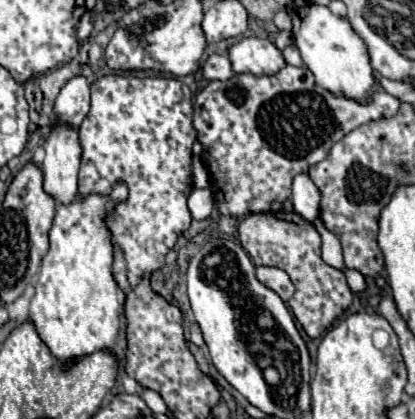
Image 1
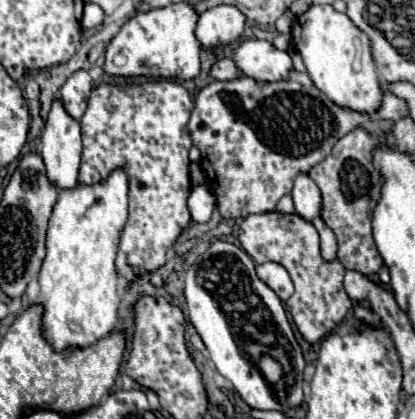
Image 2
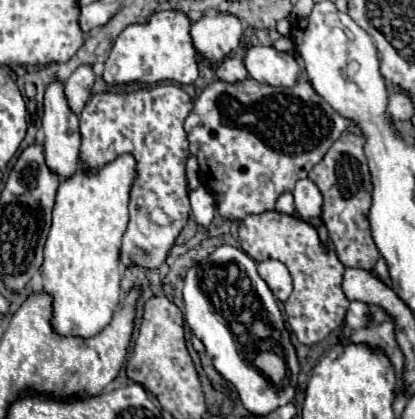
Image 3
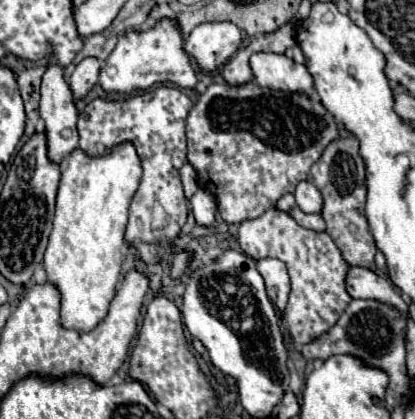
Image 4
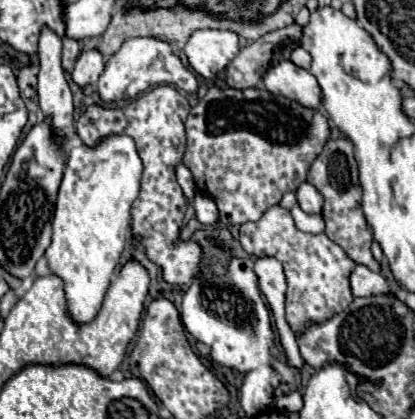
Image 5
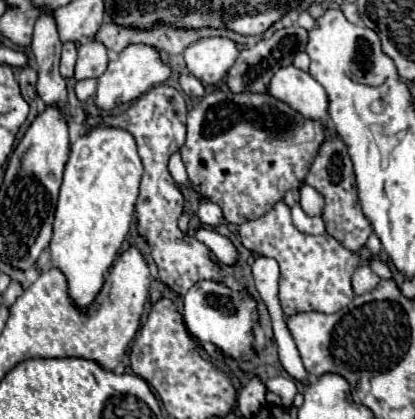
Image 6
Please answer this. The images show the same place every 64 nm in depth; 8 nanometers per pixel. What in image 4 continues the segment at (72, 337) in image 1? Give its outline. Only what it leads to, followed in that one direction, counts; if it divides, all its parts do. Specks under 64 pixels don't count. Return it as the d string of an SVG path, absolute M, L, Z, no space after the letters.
M132 142L116 144L108 154L96 158L84 154L80 148L70 154L62 172L54 228L44 254L48 282L56 284L62 294L60 318L64 328L88 332L106 316L124 260L122 246L128 206L140 178L142 166Z

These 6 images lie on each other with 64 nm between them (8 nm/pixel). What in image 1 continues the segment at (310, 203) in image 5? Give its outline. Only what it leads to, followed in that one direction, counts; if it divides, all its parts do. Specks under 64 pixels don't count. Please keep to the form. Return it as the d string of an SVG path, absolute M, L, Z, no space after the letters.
M298 174L292 184L292 196L290 196L294 210L312 222L318 216L320 210L320 190L318 186L310 180L308 174Z

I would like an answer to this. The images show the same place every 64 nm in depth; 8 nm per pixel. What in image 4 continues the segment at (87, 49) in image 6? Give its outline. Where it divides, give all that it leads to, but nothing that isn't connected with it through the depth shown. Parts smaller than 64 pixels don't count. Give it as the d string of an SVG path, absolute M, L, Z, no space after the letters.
M88 56L80 64L76 64L76 70L70 76L70 88L72 88L74 100L80 100L82 96L86 96L92 90L92 86L98 82L100 66L102 66L102 62L92 56Z

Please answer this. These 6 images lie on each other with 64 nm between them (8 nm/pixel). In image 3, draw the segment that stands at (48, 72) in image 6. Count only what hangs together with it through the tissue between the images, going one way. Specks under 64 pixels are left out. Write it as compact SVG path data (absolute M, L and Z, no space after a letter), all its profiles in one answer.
M60 80L50 82L44 92L44 114L42 114L42 128L44 128L44 156L46 164L52 172L62 178L72 176L78 168L78 152L80 152L80 130L78 130L78 116L70 110L64 84Z

